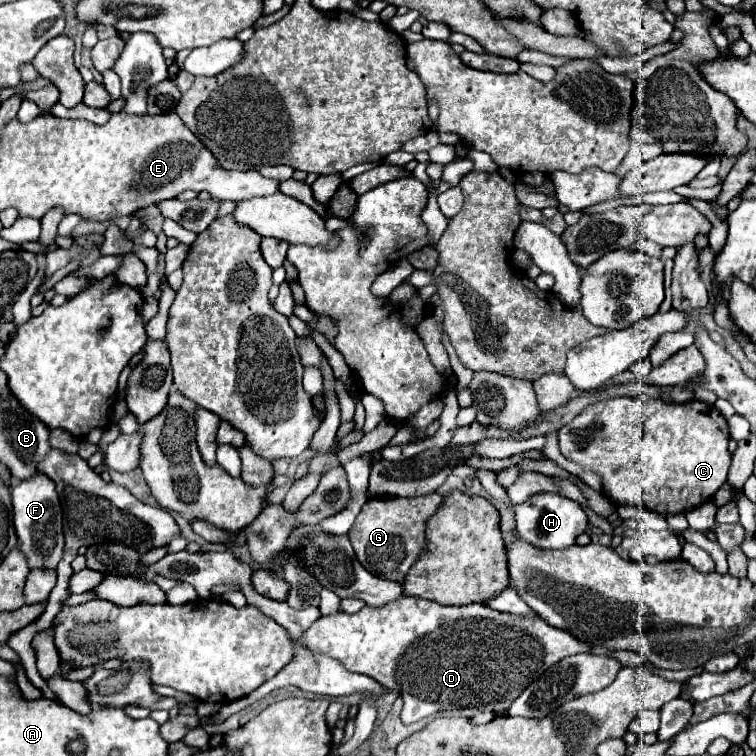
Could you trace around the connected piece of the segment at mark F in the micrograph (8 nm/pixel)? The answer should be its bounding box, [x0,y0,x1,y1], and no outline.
[12,474,64,570]

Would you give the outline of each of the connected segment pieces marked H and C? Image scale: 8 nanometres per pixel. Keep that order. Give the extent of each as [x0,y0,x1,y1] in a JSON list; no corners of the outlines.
[[516,494,586,550],[558,396,730,514]]

